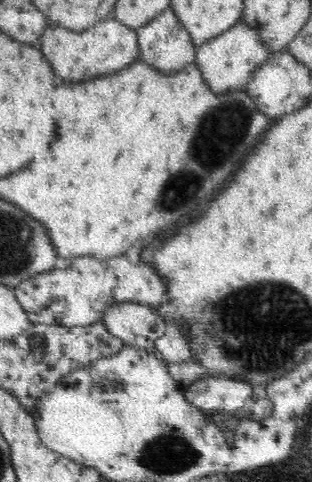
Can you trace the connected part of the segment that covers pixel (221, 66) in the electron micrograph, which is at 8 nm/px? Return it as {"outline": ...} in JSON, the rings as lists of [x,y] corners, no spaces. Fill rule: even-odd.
{"outline":[[[242,19],[225,33],[209,39],[196,47],[196,65],[213,93],[242,91],[249,83],[254,71],[271,55],[260,40],[257,29],[249,27]]]}

